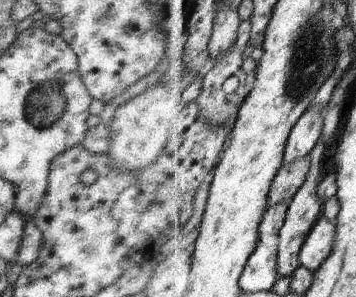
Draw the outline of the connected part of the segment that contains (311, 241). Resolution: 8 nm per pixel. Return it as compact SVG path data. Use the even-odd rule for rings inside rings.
M322 216L317 220L317 225L314 226L301 252L301 261L310 270L316 272L334 252L336 230L336 222L332 222L328 217Z

